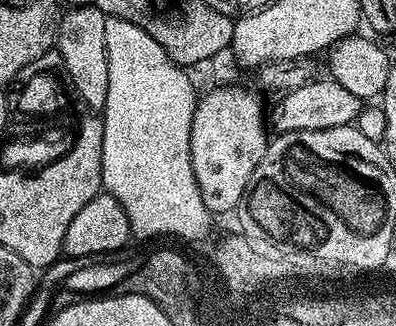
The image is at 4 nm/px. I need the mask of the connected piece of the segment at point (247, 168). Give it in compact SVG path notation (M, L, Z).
M241 85L213 89L198 100L191 123L191 167L210 214L232 214L240 205L247 183L251 183L251 175L270 143L265 129L267 133L267 109L261 106L260 95Z

